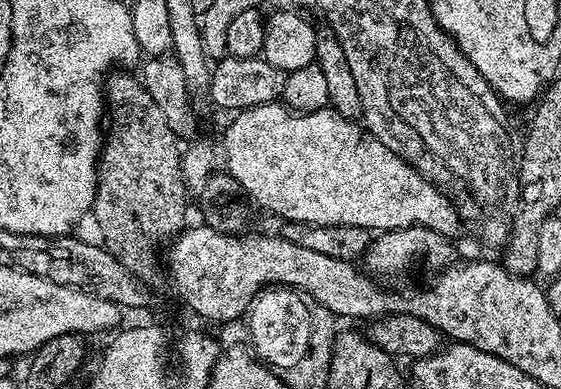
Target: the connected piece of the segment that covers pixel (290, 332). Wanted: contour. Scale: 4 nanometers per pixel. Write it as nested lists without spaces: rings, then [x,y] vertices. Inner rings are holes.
[[[273,285],[261,289],[246,310],[248,333],[252,336],[251,348],[255,356],[265,365],[278,363],[279,367],[294,363],[304,353],[308,335],[312,333],[312,307],[314,315],[320,315],[322,303],[291,285]]]

